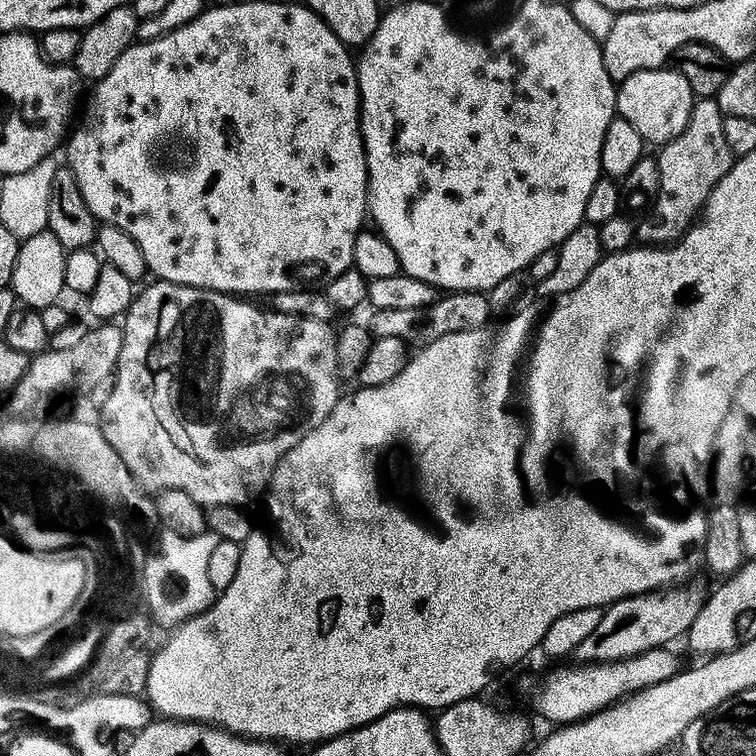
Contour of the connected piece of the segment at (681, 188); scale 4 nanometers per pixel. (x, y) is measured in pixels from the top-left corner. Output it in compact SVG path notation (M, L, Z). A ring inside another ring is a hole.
M715 98L697 99L692 105L692 114L686 130L678 134L669 144L659 149L656 161L658 174L662 174L662 190L658 190L658 202L649 215L643 217L636 226L636 238L644 246L668 246L685 236L692 227L699 213L704 210L704 203L710 198L714 186L732 169L734 157L730 150L730 142L726 140L724 129L724 113Z

